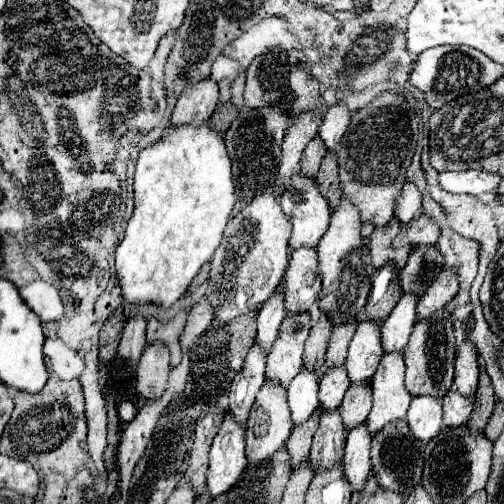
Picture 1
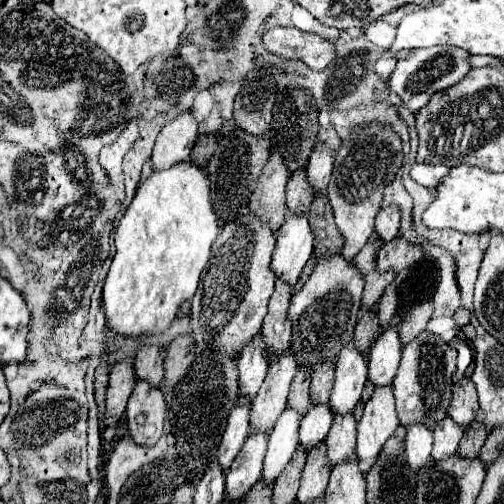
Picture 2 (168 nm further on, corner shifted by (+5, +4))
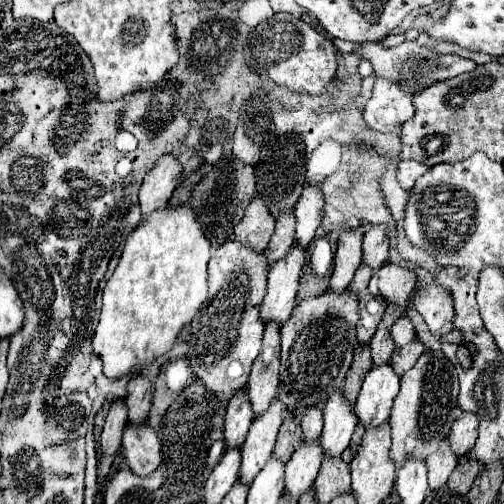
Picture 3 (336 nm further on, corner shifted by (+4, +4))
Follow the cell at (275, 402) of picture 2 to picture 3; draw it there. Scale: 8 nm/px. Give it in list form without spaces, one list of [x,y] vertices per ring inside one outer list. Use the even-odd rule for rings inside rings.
[[[274,399],[268,411],[252,423],[246,443],[242,445],[242,465],[238,473],[242,485],[252,485],[256,473],[260,473],[260,469],[268,463],[276,443],[278,429],[282,425],[284,411],[284,405],[278,399]]]

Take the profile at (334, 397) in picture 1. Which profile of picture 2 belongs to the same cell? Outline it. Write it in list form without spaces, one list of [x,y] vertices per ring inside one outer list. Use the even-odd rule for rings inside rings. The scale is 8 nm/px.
[[[311,405],[311,409],[307,411],[307,417],[303,417],[301,421],[301,429],[299,429],[299,443],[309,451],[311,447],[315,447],[317,443],[321,443],[331,427],[331,409],[327,409],[327,405]]]

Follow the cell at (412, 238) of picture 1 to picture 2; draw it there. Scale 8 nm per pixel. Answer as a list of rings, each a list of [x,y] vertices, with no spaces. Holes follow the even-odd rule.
[[[395,237],[395,241],[387,241],[387,245],[381,247],[379,251],[379,269],[393,269],[395,273],[399,273],[405,267],[415,265],[419,259],[423,257],[423,247],[419,243],[409,243],[409,241],[399,241],[399,237]]]

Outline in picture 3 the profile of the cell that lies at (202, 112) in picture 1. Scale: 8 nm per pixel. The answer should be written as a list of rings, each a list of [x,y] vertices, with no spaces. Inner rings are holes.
[[[160,157],[156,167],[144,177],[144,183],[140,187],[140,209],[142,209],[142,219],[146,219],[150,213],[156,209],[162,209],[168,199],[172,197],[172,191],[178,185],[182,173],[182,165],[178,163],[176,157]]]

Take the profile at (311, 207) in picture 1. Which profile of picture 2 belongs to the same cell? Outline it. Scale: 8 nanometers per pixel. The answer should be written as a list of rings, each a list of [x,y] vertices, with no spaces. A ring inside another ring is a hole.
[[[289,213],[277,231],[277,249],[271,269],[289,285],[295,285],[313,251],[313,233],[307,215]]]

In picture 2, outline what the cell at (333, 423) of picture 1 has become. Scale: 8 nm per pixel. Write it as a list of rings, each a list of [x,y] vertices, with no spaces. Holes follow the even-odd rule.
[[[327,443],[319,445],[319,449],[311,449],[311,453],[307,453],[307,463],[305,463],[305,469],[301,475],[297,499],[301,503],[307,503],[311,499],[321,497],[327,489],[331,469],[333,467],[327,459]]]

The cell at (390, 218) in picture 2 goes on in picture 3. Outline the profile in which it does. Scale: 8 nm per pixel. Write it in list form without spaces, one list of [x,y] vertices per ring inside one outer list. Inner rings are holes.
[[[374,225],[362,241],[362,263],[370,269],[380,269],[388,261],[386,225]]]

